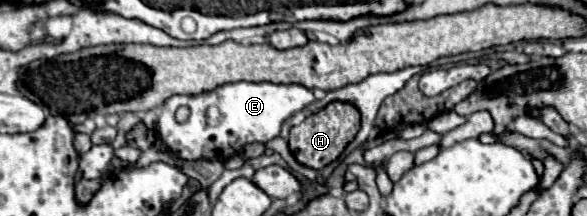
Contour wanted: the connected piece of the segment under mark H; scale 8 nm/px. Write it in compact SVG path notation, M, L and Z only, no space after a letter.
M337 100L329 102L323 110L319 110L317 114L307 116L301 124L297 124L297 126L291 128L291 134L289 134L291 154L303 166L309 166L309 168L315 168L315 170L325 168L355 138L355 134L359 130L359 124L361 124L359 118L361 118L361 114L359 114L359 110L353 104L349 104L349 102L337 102Z

